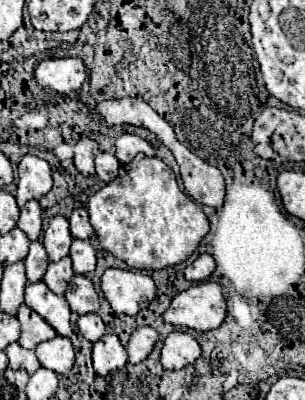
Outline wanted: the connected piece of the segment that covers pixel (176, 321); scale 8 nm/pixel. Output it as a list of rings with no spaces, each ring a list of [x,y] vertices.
[[[215,281],[197,283],[187,291],[181,291],[163,313],[163,321],[195,331],[215,329],[225,321],[225,317],[227,299],[223,297],[223,285]]]

